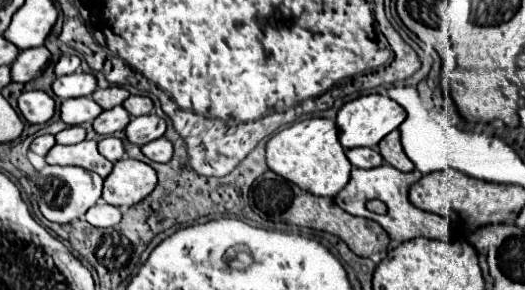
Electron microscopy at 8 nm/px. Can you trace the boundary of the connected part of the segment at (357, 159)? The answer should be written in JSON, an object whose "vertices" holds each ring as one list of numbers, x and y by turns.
{"vertices":[[355,147,347,151,347,159,351,161,353,167,359,169,373,169,383,163,383,157,375,147]]}

